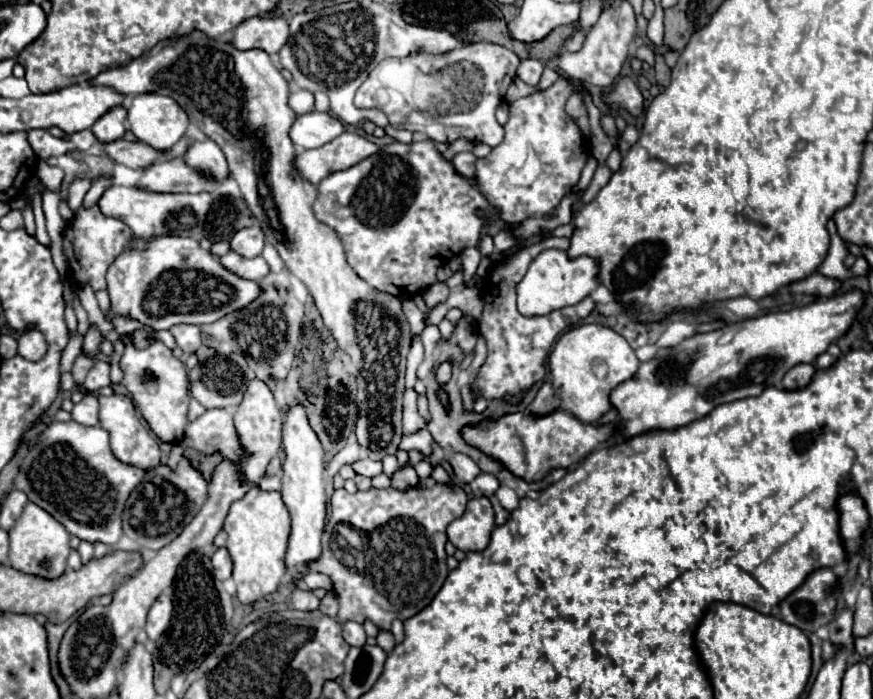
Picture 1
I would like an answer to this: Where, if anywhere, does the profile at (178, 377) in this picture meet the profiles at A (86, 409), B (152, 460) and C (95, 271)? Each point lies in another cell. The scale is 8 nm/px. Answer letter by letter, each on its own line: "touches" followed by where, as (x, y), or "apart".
A: apart
B: touches (134, 404)
C: apart

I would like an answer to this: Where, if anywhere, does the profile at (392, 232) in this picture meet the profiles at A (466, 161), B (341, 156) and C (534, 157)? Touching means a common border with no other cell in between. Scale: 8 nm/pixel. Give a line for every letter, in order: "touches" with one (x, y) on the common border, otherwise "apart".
A: touches (459, 173)
B: touches (350, 167)
C: touches (480, 192)

